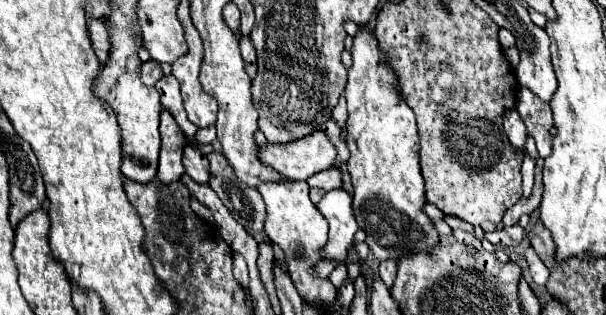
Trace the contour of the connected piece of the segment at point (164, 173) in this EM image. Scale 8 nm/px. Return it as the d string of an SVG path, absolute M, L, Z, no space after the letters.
M162 110L160 116L160 136L162 136L162 150L160 150L158 180L170 184L180 180L180 176L184 174L182 158L184 158L186 138L168 110Z

